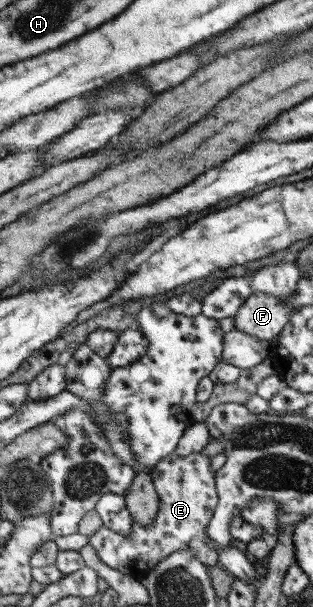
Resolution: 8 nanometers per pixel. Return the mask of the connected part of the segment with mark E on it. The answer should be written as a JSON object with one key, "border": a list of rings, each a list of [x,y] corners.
{"border":[[[200,451],[191,453],[185,457],[179,457],[172,452],[160,459],[157,465],[152,467],[151,482],[154,491],[157,493],[158,504],[157,513],[150,524],[144,525],[142,531],[138,529],[128,536],[121,535],[118,531],[113,531],[110,527],[103,526],[95,535],[88,536],[89,545],[96,551],[98,558],[102,557],[109,567],[123,571],[127,575],[132,575],[137,569],[150,570],[158,561],[175,553],[176,551],[190,551],[190,554],[205,567],[210,568],[217,565],[219,559],[216,551],[208,544],[208,539],[204,534],[206,525],[212,516],[214,507],[217,503],[215,488],[215,472],[209,470],[209,457]]]}

